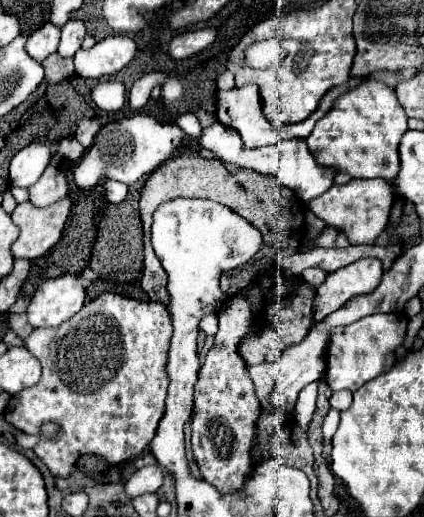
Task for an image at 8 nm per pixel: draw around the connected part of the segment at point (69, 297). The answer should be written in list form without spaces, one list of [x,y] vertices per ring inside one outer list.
[[[65,273],[43,281],[29,307],[27,317],[33,327],[59,327],[85,305],[85,287],[79,275]]]

